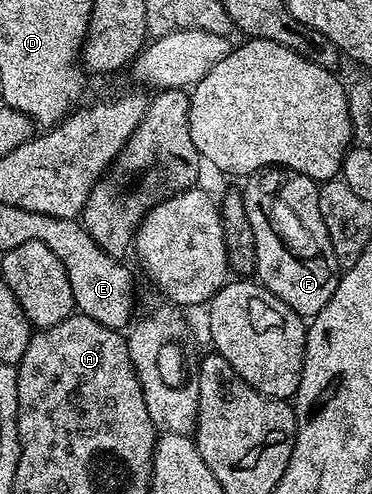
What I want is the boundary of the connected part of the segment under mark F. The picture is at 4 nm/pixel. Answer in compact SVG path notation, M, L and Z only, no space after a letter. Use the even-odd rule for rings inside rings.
M249 185L241 188L245 202L245 214L249 214L249 226L253 226L253 242L255 243L255 272L258 283L268 288L273 295L281 298L285 306L289 306L298 316L313 318L333 298L333 290L337 290L341 269L339 264L301 264L301 258L295 260L295 252L289 256L281 250L275 240L275 232L271 230L271 218L267 210L259 210L259 198L251 196ZM293 258L293 264L291 264Z

